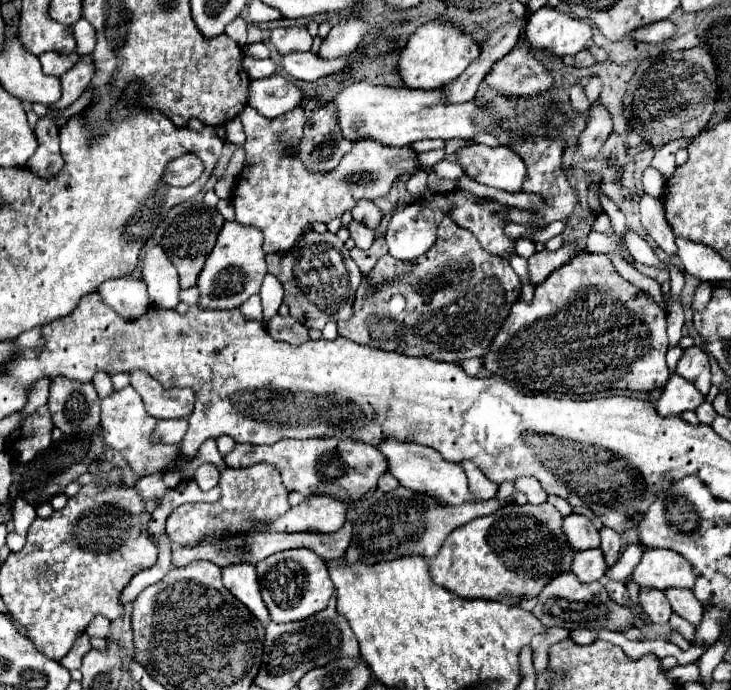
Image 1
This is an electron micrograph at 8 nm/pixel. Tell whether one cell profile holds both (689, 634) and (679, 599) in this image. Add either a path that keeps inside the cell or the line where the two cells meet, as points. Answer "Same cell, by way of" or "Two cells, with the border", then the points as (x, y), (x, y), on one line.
Two cells, with the border (673, 613), (678, 614), (678, 616), (681, 616), (682, 618), (685, 618), (688, 622), (690, 622), (690, 624), (693, 624), (696, 627)

